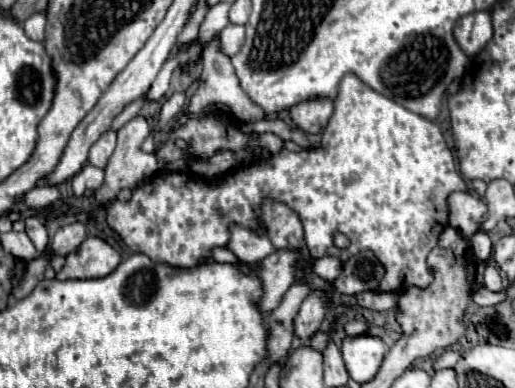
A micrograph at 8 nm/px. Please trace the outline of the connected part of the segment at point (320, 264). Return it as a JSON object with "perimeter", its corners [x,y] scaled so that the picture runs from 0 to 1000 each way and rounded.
{"perimeter":[[[643,660],[614,668],[608,680],[612,704],[633,722],[635,729],[647,724],[662,704],[664,688],[662,668]]]}

